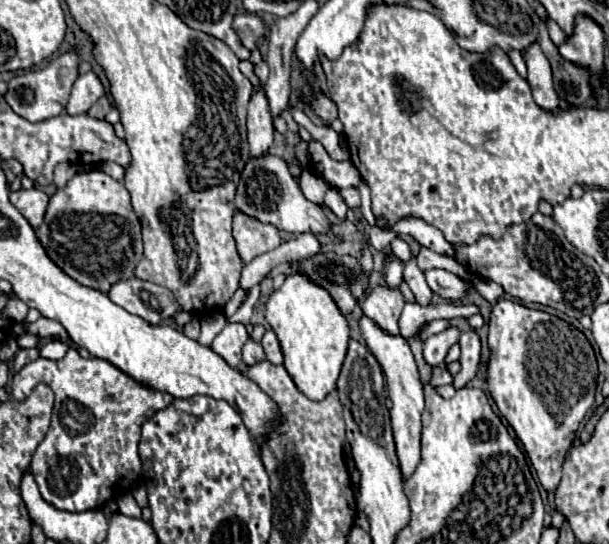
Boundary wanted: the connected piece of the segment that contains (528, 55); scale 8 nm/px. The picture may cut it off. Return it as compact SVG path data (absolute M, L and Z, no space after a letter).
M537 42L523 50L523 60L527 64L527 82L533 90L535 102L545 110L557 110L559 100L551 80L551 66Z

